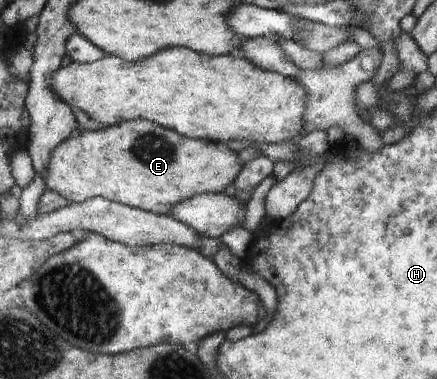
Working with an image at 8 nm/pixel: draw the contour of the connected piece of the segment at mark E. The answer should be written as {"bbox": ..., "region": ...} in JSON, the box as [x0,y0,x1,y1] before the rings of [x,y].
{"bbox":[44,119,242,215],"region":[[[136,119],[102,126],[96,132],[78,130],[52,152],[44,181],[47,189],[60,193],[72,203],[83,203],[94,197],[102,197],[145,211],[170,215],[177,204],[191,199],[194,195],[224,193],[231,188],[242,167],[238,152],[227,144],[190,140],[176,134],[174,130],[162,128],[148,120]]]}

